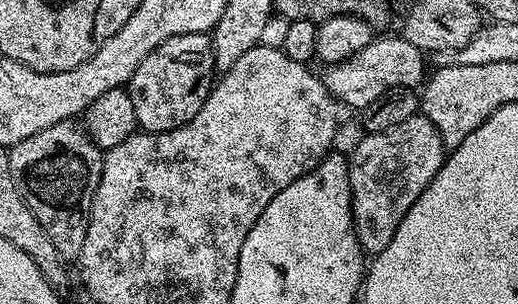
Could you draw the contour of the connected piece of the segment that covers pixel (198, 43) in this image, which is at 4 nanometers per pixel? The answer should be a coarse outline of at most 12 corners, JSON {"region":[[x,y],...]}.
{"region":[[209,34],[164,41],[128,84],[138,127],[192,121],[215,82]]}

